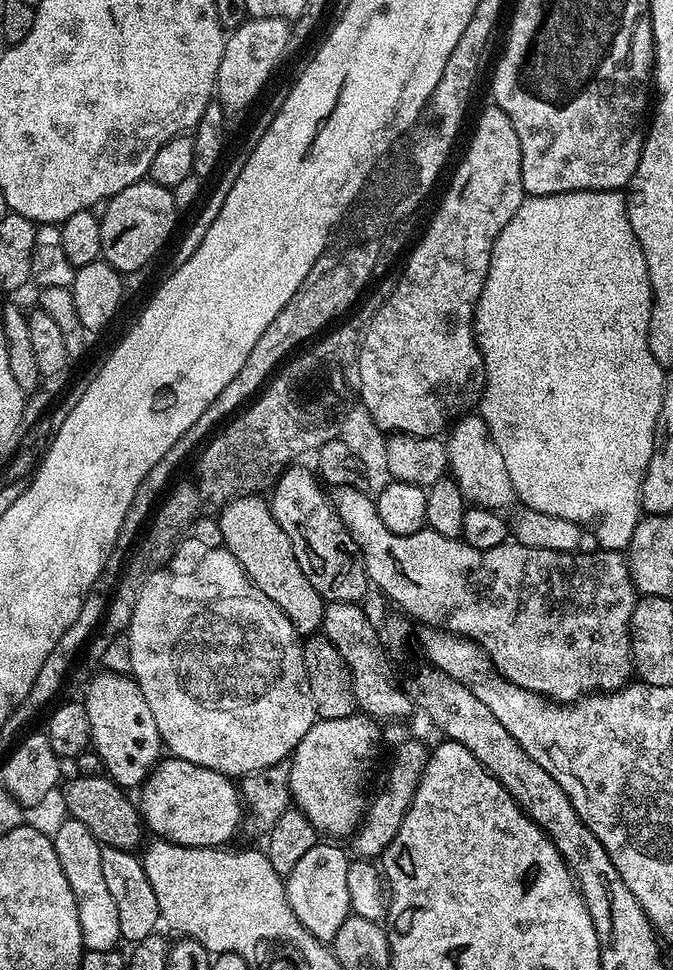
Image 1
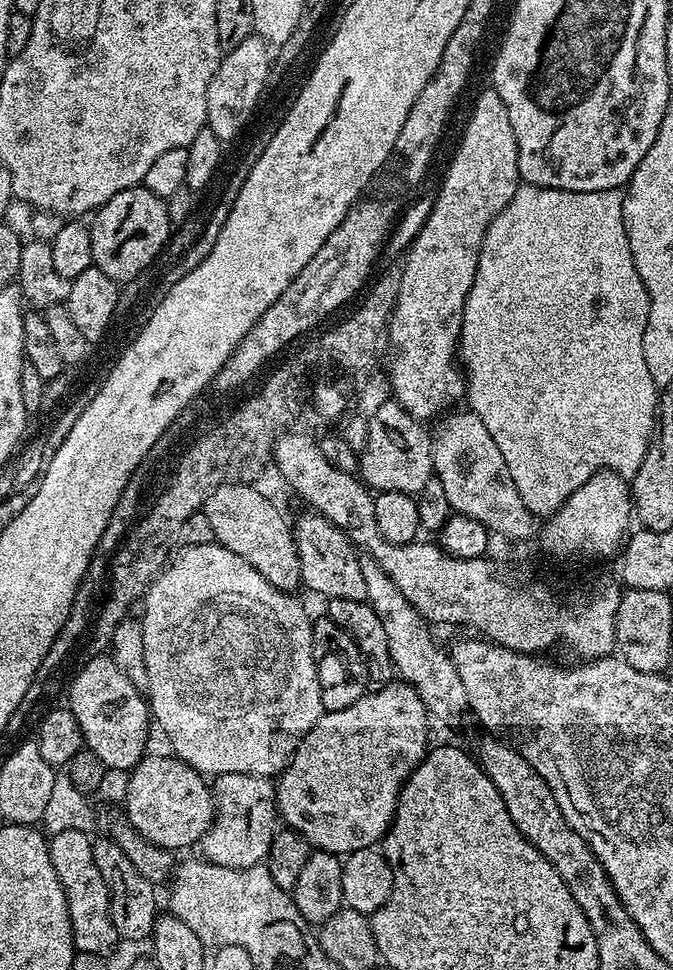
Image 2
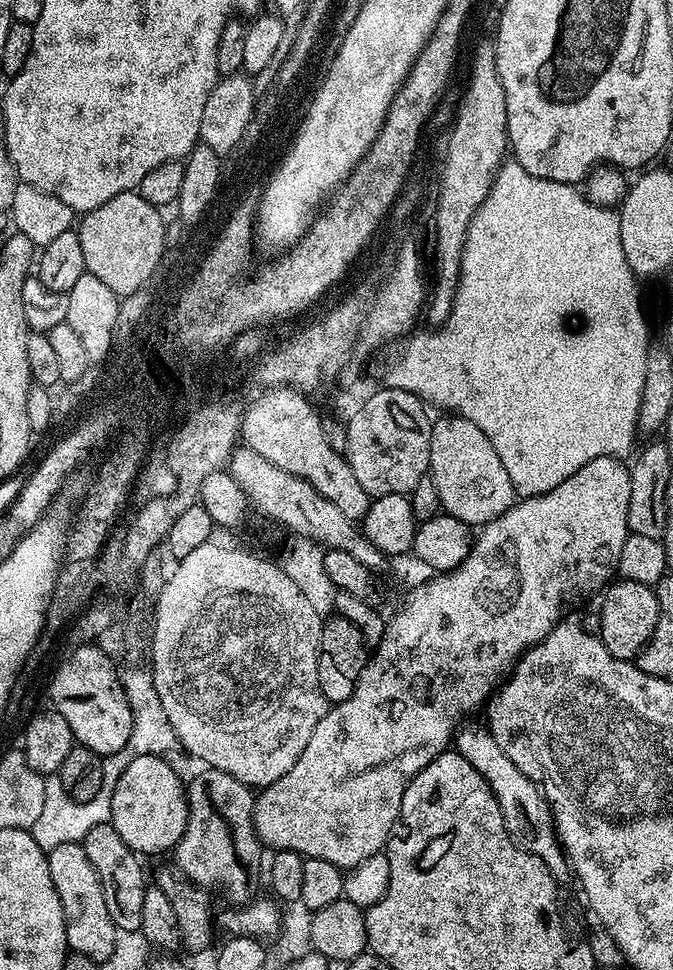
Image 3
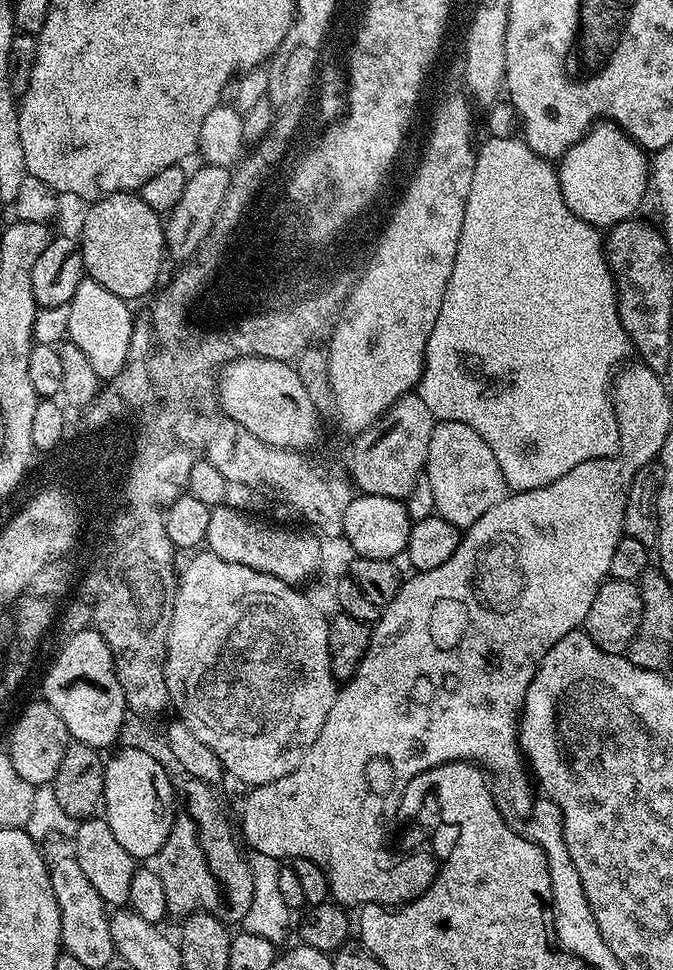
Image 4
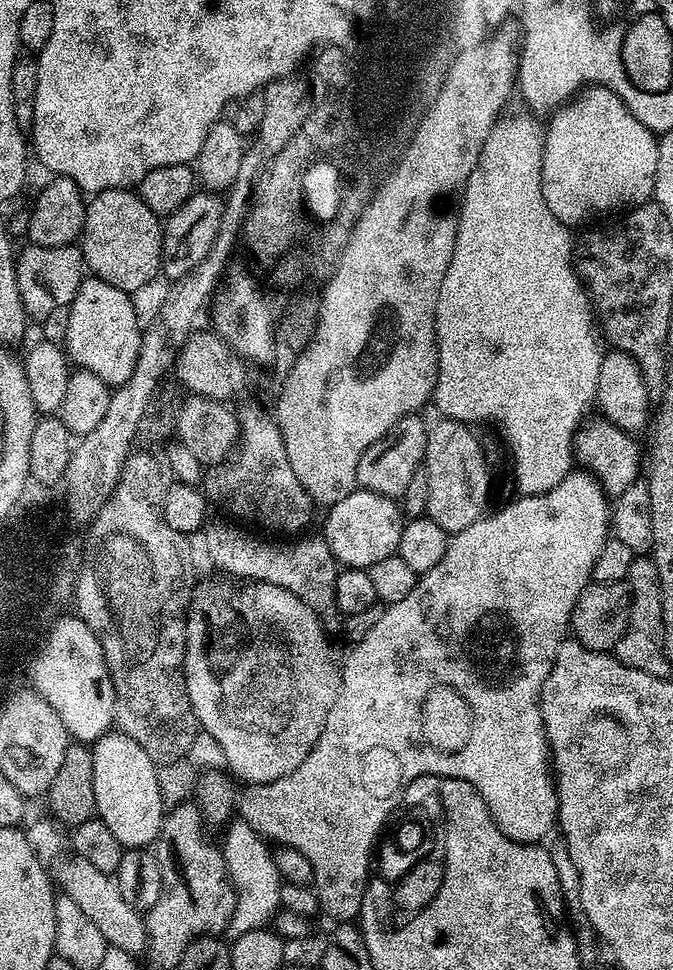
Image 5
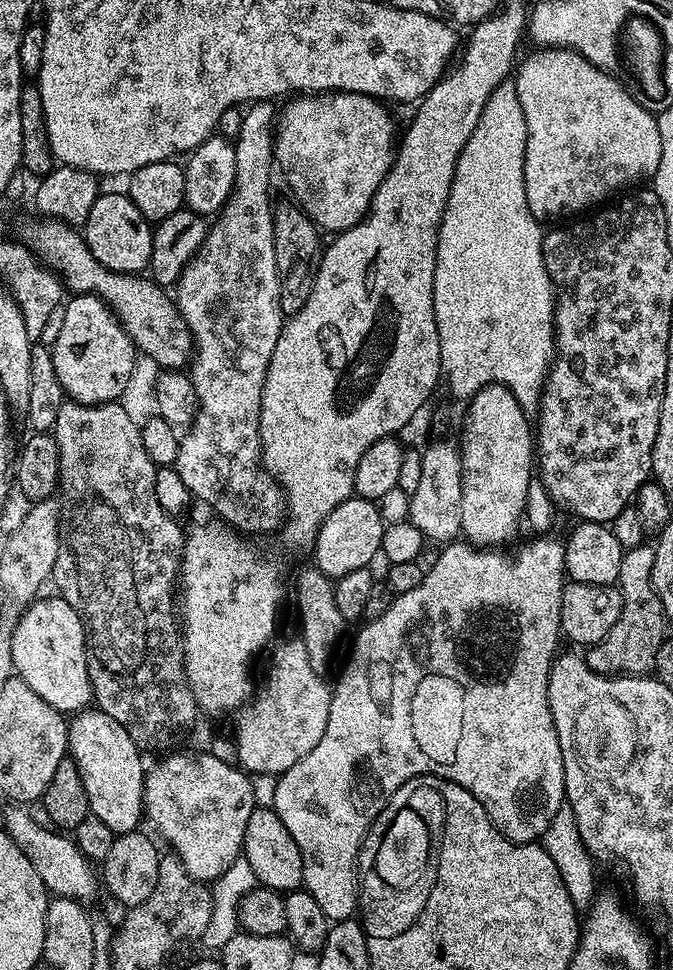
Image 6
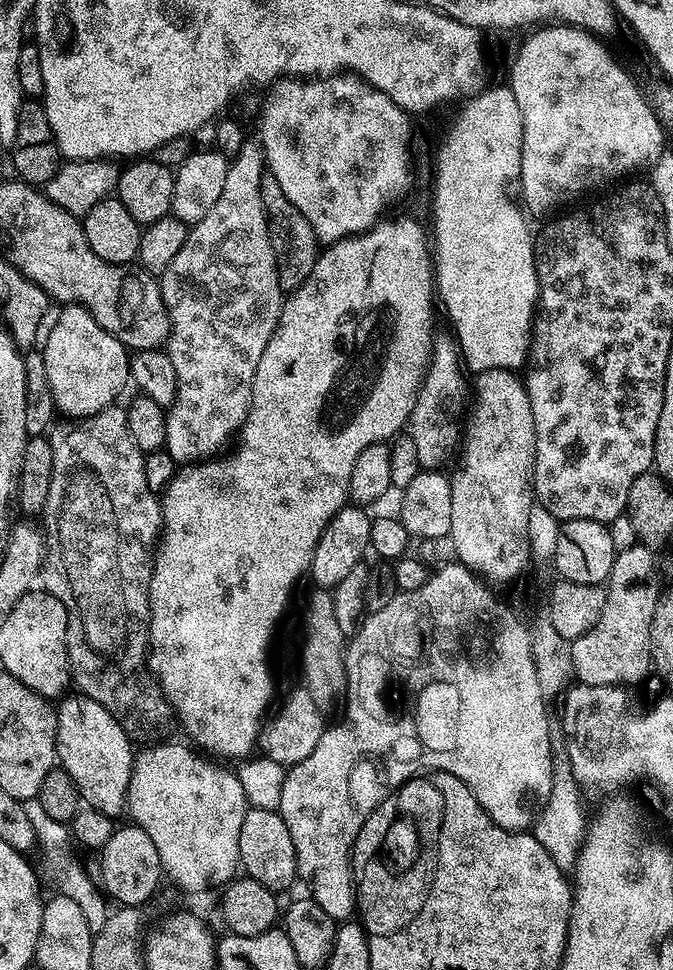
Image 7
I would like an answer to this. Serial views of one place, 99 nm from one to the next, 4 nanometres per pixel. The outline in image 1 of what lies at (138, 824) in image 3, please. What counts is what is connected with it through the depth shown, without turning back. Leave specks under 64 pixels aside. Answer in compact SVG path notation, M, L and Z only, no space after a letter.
M173 755L157 763L138 795L138 807L147 831L153 837L168 840L171 844L191 848L227 845L227 840L235 838L240 824L242 828L246 816L240 790L233 777Z

